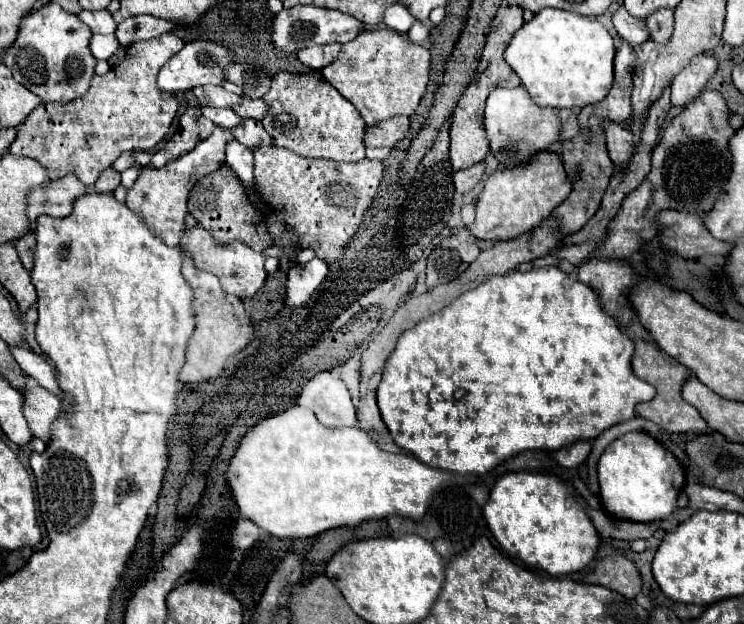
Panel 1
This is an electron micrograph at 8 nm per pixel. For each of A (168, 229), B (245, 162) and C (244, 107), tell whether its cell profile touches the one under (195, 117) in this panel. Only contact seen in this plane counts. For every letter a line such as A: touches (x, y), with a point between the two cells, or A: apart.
A: touches (184, 153)
B: apart
C: apart

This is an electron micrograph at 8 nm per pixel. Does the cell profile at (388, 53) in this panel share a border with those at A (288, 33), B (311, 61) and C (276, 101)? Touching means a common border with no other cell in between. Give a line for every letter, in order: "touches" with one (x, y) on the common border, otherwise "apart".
A: touches (352, 38)
B: touches (334, 59)
C: touches (344, 98)

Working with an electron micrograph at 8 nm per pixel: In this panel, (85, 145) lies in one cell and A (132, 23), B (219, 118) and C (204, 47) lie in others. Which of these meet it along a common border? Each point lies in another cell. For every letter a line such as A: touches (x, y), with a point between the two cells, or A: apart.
A: touches (150, 39)
B: apart
C: touches (161, 68)

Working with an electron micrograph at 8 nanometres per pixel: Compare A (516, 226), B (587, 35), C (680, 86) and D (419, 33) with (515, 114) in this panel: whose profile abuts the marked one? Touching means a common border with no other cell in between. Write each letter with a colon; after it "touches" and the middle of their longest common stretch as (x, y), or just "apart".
A: touches (531, 158)
B: touches (536, 102)
C: apart
D: apart

